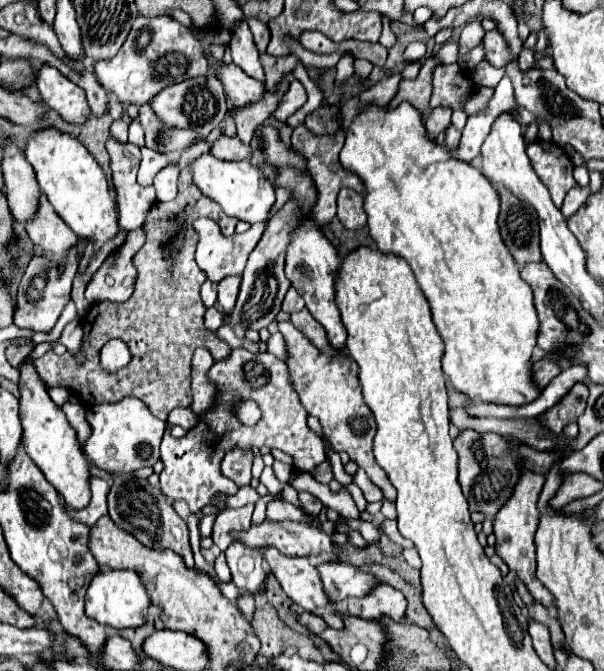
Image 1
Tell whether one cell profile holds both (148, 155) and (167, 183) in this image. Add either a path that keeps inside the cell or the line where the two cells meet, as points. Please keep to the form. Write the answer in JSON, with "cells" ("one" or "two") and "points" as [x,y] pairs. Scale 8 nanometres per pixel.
{"cells":"two","points":[[151,185],[152,183],[154,183],[155,176],[162,169],[165,169],[166,165],[169,165],[172,161]]}

